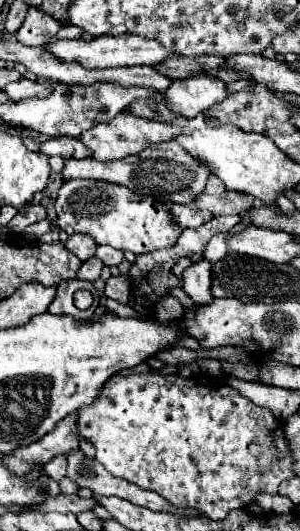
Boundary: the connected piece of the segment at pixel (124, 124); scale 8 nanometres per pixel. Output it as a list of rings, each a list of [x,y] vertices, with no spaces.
[[[120,112],[110,122],[104,122],[100,126],[94,126],[92,130],[84,132],[80,136],[80,140],[90,148],[94,160],[106,162],[106,160],[118,160],[118,158],[124,158],[124,156],[130,156],[130,154],[138,154],[148,144],[170,140],[176,134],[180,134],[178,126],[170,126],[170,124],[160,124],[160,122],[154,122],[154,120],[138,118],[138,116],[130,114],[130,112]]]

